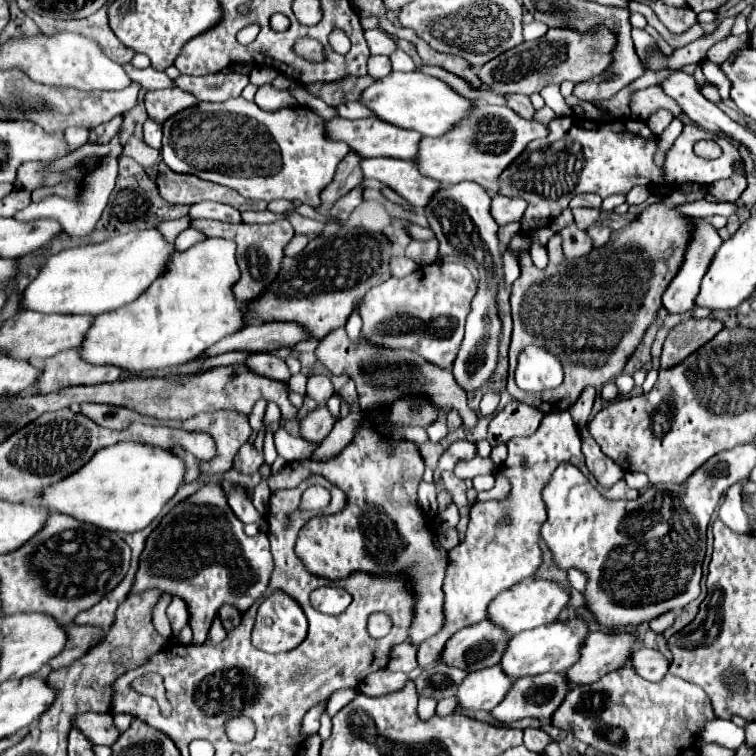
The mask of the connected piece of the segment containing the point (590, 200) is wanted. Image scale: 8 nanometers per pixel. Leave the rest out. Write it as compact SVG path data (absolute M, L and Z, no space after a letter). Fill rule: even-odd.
M592 193L576 194L569 203L571 209L578 207L596 207L596 209L600 209L600 205L602 205L602 199Z

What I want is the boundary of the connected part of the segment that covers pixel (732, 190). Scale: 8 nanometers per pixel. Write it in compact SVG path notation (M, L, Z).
M736 163L734 165L734 175L722 181L716 181L716 185L710 185L708 191L720 199L720 201L736 201L742 191L746 189L746 175L744 175L744 165Z

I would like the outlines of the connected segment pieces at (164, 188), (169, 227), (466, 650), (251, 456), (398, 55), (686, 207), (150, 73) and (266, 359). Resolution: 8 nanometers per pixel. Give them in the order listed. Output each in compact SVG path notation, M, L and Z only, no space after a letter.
M164 161L158 163L156 185L160 189L160 195L168 203L174 203L174 205L194 205L194 203L212 199L212 201L218 201L218 203L232 205L238 211L248 211L248 209L264 211L266 209L264 201L250 201L250 199L244 199L234 189L228 189L224 185L204 181L196 175L176 173L176 171L168 169L168 165L164 165Z
M180 217L180 219L174 219L174 221L164 221L158 225L160 233L164 233L164 237L172 237L176 239L178 233L182 233L184 229L188 229L192 225L192 217Z
M490 619L458 631L444 647L442 661L464 671L478 671L498 665L508 649L510 635Z
M246 443L246 445L238 451L232 469L240 471L240 473L244 473L244 475L252 475L252 473L258 471L260 465L262 465L262 453L256 451L252 443Z
M396 51L390 59L392 59L392 69L394 71L412 71L414 69L412 59L404 51Z
M700 199L700 201L682 203L676 209L684 215L696 215L696 217L710 219L712 215L724 215L724 217L732 215L736 211L736 205L734 203L708 203L706 199Z
M126 63L124 69L126 69L128 77L132 81L138 81L144 89L172 89L172 87L176 87L176 83L166 73L160 73L160 71L152 69L152 67L134 69L130 63Z
M254 353L254 355L250 355L246 365L254 373L264 375L268 379L276 379L276 381L284 381L284 383L288 383L288 379L290 379L290 371L288 371L286 363L280 357L274 357L270 353Z

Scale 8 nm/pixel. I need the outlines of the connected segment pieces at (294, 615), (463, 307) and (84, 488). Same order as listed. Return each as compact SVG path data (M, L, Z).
M274 591L258 609L254 645L266 653L290 651L300 645L308 631L302 607L284 591Z
M440 261L420 265L414 273L402 279L390 277L364 295L360 305L360 317L364 321L362 337L376 341L376 345L390 345L392 349L416 349L428 361L450 367L464 339L464 321L474 293L476 283L462 263Z
M122 441L100 449L84 469L52 485L36 497L36 503L72 515L78 521L100 525L100 529L114 529L134 533L148 527L162 511L162 507L176 495L184 481L186 463L168 449Z

